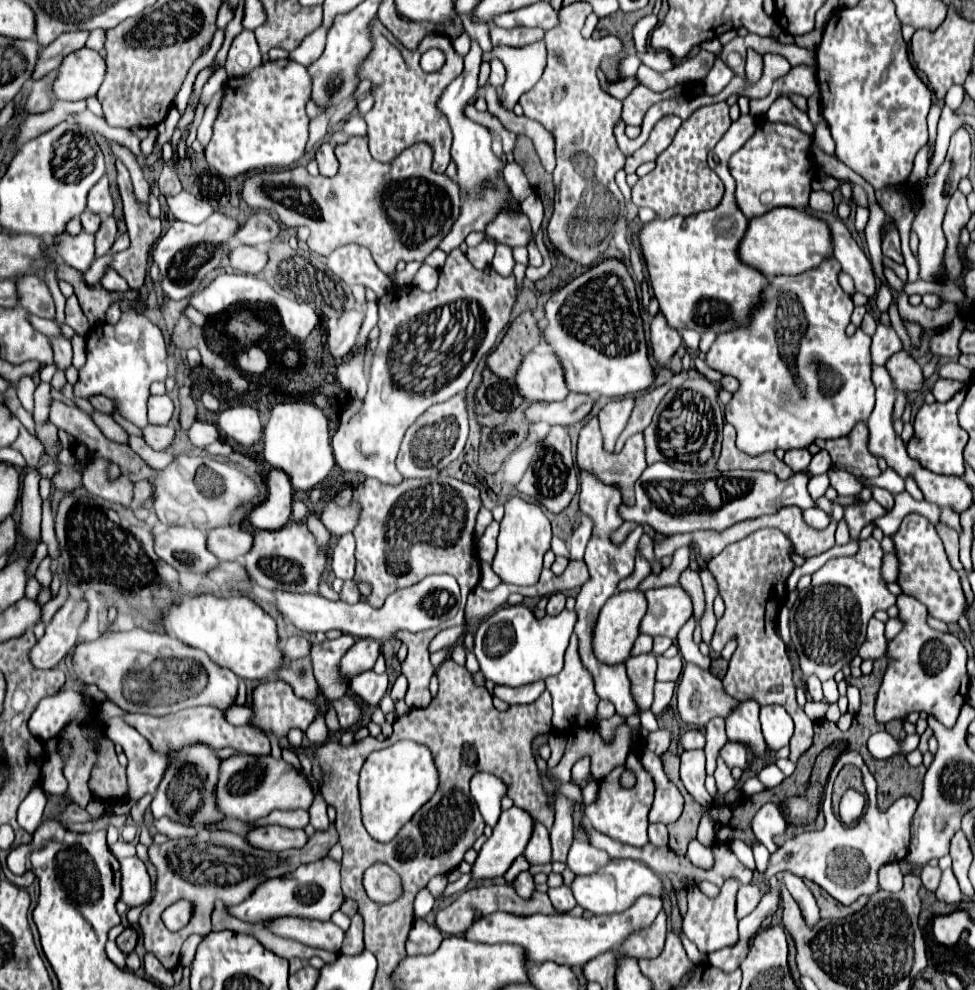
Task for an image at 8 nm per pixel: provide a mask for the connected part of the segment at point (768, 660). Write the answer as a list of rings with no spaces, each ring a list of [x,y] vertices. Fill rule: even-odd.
[[[763,528],[735,544],[729,544],[719,556],[709,562],[707,568],[715,576],[719,584],[719,594],[725,602],[725,614],[717,622],[711,650],[721,652],[729,640],[737,640],[737,650],[733,652],[733,658],[729,660],[729,670],[723,678],[725,692],[743,702],[755,700],[759,704],[783,704],[795,722],[789,760],[797,762],[799,756],[809,750],[813,742],[815,722],[803,712],[803,708],[795,700],[793,668],[785,652],[785,644],[777,634],[777,616],[783,600],[787,598],[787,578],[795,568],[791,554],[795,554],[795,548],[781,530]],[[779,686],[783,686],[783,692],[773,690]]]

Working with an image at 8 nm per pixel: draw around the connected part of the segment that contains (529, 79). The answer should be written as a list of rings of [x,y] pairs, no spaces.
[[[545,40],[521,48],[498,46],[491,52],[483,53],[484,61],[489,62],[493,58],[499,58],[507,72],[501,102],[505,108],[513,108],[519,102],[521,94],[533,88],[545,70],[547,62]]]

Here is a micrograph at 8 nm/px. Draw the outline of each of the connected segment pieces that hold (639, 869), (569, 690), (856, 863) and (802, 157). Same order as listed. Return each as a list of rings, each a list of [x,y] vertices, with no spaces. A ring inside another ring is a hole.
[[[611,860],[607,866],[603,866],[599,872],[591,876],[577,876],[573,886],[573,896],[583,910],[589,910],[593,914],[613,914],[627,910],[639,896],[665,896],[665,888],[661,878],[641,860]]]
[[[577,634],[571,636],[571,642],[567,646],[565,652],[565,666],[559,674],[551,676],[545,680],[547,690],[551,692],[553,698],[553,728],[559,734],[575,734],[581,728],[595,728],[599,732],[599,736],[603,738],[605,744],[611,744],[615,740],[615,732],[619,726],[627,724],[625,716],[615,714],[611,718],[599,718],[597,714],[597,704],[599,704],[599,694],[595,692],[595,682],[593,682],[593,674],[583,666],[581,658],[579,658],[579,638]]]
[[[869,768],[861,770],[861,772],[863,772],[863,784],[867,790],[867,812],[863,812],[863,820],[859,820],[859,824],[851,824],[851,826],[841,824],[841,820],[831,810],[833,784],[825,786],[825,790],[829,788],[827,798],[823,792],[825,828],[813,830],[813,832],[803,832],[791,840],[787,840],[775,854],[771,854],[769,868],[763,874],[763,880],[767,882],[773,874],[787,872],[787,874],[783,874],[783,882],[785,882],[787,890],[791,892],[791,896],[795,898],[795,902],[799,904],[807,926],[819,924],[821,914],[819,914],[819,906],[817,906],[811,890],[803,884],[801,878],[815,882],[829,896],[833,896],[837,902],[849,906],[859,896],[871,896],[871,894],[879,892],[881,890],[879,880],[877,880],[879,868],[883,864],[889,864],[889,862],[903,860],[909,852],[909,826],[911,826],[913,814],[917,810],[917,802],[911,796],[901,796],[887,810],[879,810],[879,806],[877,806],[877,782],[875,782],[873,774],[869,772]]]
[[[763,120],[761,126],[757,126],[753,138],[731,156],[729,170],[737,182],[735,204],[749,220],[763,216],[777,206],[805,208],[809,204],[811,184],[817,174],[817,168],[809,156],[811,140],[811,136],[797,130],[795,126]]]

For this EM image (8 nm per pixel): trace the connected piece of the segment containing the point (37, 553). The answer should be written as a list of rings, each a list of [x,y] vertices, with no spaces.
[[[41,542],[41,544],[35,548],[33,560],[31,560],[31,564],[29,564],[29,570],[27,570],[30,578],[35,575],[41,560],[43,560],[45,556],[47,556],[47,544],[45,544],[45,542]]]

